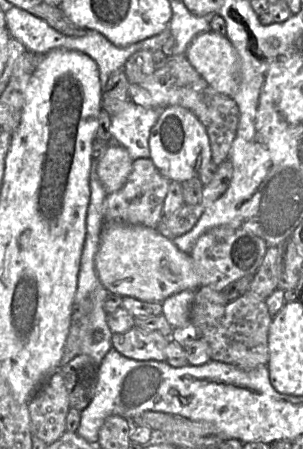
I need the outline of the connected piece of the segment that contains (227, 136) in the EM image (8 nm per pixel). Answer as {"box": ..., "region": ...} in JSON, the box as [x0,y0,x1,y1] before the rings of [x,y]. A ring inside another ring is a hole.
{"box":[128,54,239,165],"region":[[[172,54],[166,57],[164,66],[154,74],[146,77],[140,84],[129,84],[128,93],[133,103],[145,108],[181,106],[190,110],[206,128],[212,162],[219,165],[229,157],[239,125],[238,106],[234,97],[221,94],[212,88],[185,55]]]}

